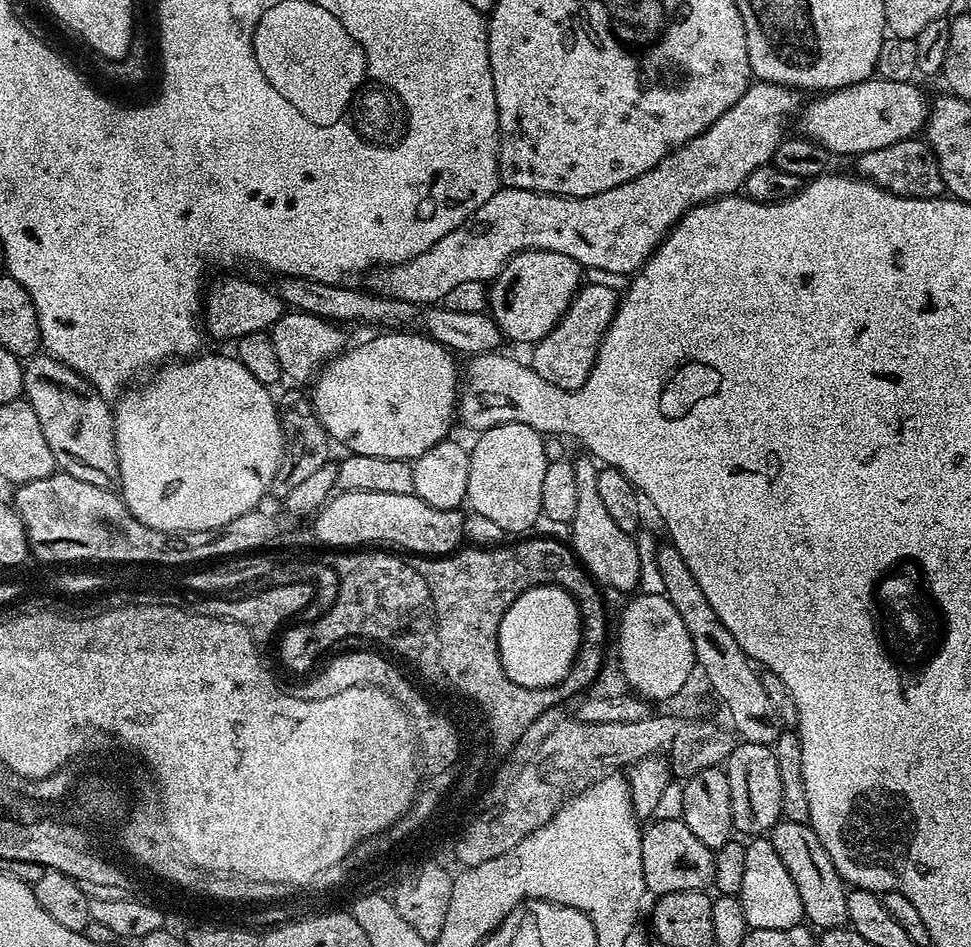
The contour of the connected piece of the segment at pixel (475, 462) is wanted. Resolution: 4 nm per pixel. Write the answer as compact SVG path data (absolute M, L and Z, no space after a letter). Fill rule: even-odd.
M499 424L488 428L475 437L476 445L471 445L470 482L468 483L467 507L472 507L484 520L489 520L504 532L528 534L542 516L542 481L546 474L549 453L544 453L545 437L525 424Z

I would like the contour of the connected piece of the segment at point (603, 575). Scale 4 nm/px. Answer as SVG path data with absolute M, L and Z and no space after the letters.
M584 454L574 463L574 475L578 486L578 503L570 525L572 540L570 547L576 553L577 560L605 589L617 588L620 592L631 593L640 582L640 555L633 533L622 530L610 518L601 496L598 494L598 474L600 468L591 455Z

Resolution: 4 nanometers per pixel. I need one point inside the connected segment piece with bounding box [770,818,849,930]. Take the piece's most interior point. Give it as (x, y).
(823, 891)

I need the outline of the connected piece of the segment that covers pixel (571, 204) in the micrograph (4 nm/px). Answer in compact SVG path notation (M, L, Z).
M753 82L748 85L746 94L718 118L702 134L698 134L690 142L676 148L658 166L646 170L646 174L638 174L638 178L630 178L630 182L622 182L622 186L614 186L614 190L602 190L602 194L593 196L551 196L545 192L534 190L518 190L517 188L497 187L496 192L462 226L450 230L446 238L439 240L434 246L422 250L414 258L401 264L388 267L380 266L367 273L367 291L383 294L401 300L414 302L421 306L436 306L443 301L454 286L462 282L491 282L502 271L504 265L520 252L534 250L550 250L558 254L566 254L566 258L574 258L581 269L597 268L610 270L619 274L635 274L640 267L656 253L656 247L667 240L669 231L676 223L699 204L705 204L719 196L730 196L743 189L746 178L758 170L758 166L771 161L774 150L785 139L784 127L788 119L799 113L802 108L801 93L794 88L783 88L780 84Z

